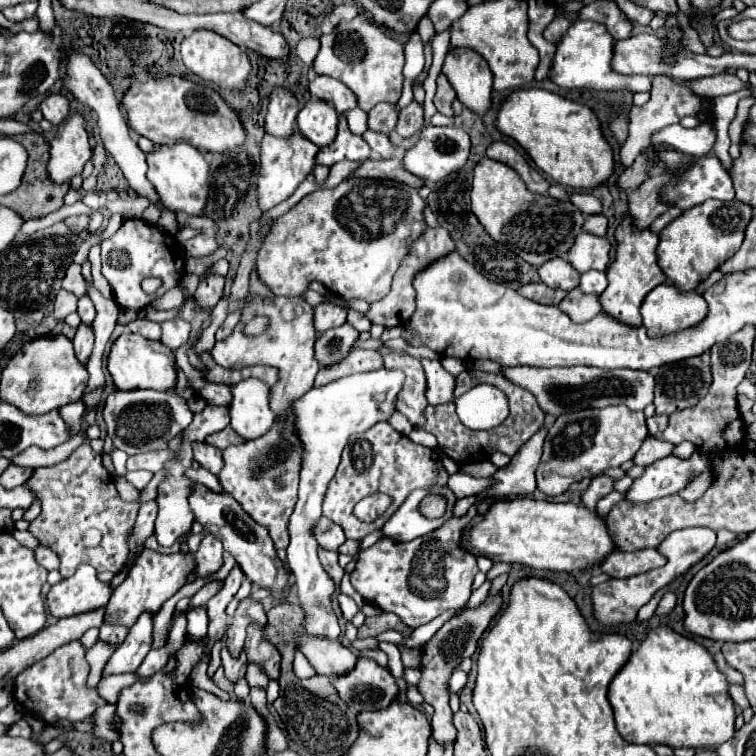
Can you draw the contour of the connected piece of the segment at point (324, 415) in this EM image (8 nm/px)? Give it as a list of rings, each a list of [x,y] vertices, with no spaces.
[[[379,368],[373,372],[349,374],[337,378],[321,388],[311,388],[305,396],[301,396],[293,404],[295,428],[303,442],[303,468],[301,468],[299,500],[289,518],[291,544],[287,548],[287,566],[295,576],[299,602],[307,612],[305,632],[309,636],[323,636],[329,640],[337,640],[341,634],[337,616],[329,600],[329,596],[335,590],[335,582],[321,568],[321,562],[317,558],[317,540],[313,538],[313,528],[321,518],[321,504],[323,504],[327,484],[335,476],[335,470],[341,460],[341,450],[345,448],[347,438],[351,434],[369,430],[381,420],[389,420],[389,416],[395,412],[397,394],[401,392],[403,382],[405,382],[403,370]]]

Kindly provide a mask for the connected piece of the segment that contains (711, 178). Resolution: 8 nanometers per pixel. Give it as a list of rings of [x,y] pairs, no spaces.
[[[709,156],[699,160],[695,166],[685,168],[675,182],[669,182],[669,186],[663,188],[661,198],[671,206],[689,210],[709,198],[729,202],[735,198],[735,190],[721,160]]]

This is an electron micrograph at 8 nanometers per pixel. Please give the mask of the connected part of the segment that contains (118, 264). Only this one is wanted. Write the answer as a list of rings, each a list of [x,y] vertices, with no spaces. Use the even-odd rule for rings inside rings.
[[[128,219],[123,226],[101,244],[101,258],[103,258],[103,276],[109,280],[113,288],[113,296],[121,308],[133,308],[141,310],[143,306],[151,304],[151,300],[163,296],[169,288],[181,282],[185,260],[181,252],[167,250],[167,236],[154,225],[147,224],[141,219]],[[145,276],[157,276],[163,280],[161,288],[147,296],[141,290],[141,280]]]

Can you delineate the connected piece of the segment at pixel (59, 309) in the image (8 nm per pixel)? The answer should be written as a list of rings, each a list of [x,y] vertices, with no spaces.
[[[59,290],[55,298],[55,318],[65,318],[69,312],[77,310],[77,296],[67,290]]]

